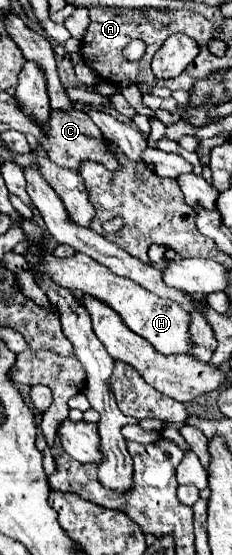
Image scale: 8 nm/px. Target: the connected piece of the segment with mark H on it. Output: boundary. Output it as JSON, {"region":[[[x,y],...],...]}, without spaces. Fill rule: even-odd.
{"region":[[[42,246],[36,250],[36,262],[28,264],[28,270],[46,274],[54,282],[58,282],[58,286],[62,286],[62,288],[68,288],[72,292],[80,290],[86,296],[98,298],[100,302],[110,306],[114,312],[118,312],[118,316],[124,320],[124,324],[138,336],[146,338],[158,352],[162,352],[162,354],[190,352],[190,346],[192,346],[190,334],[188,334],[190,316],[186,314],[186,310],[182,310],[182,306],[176,306],[176,302],[164,300],[164,298],[144,290],[142,286],[138,286],[136,282],[132,282],[128,278],[116,276],[108,268],[100,266],[96,260],[90,260],[86,254],[74,254],[72,258],[58,258],[58,256],[54,256],[54,250]]]}

